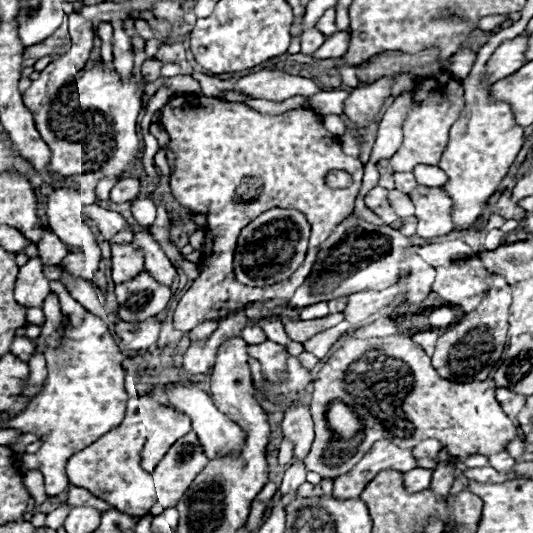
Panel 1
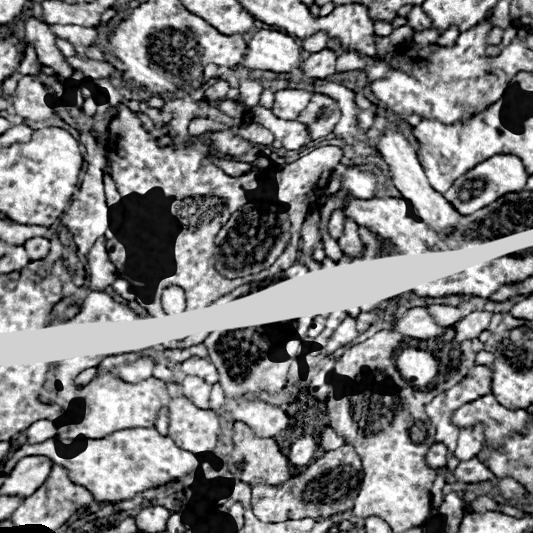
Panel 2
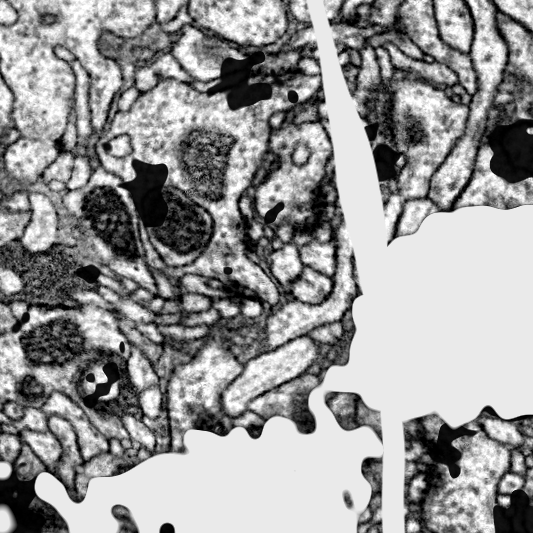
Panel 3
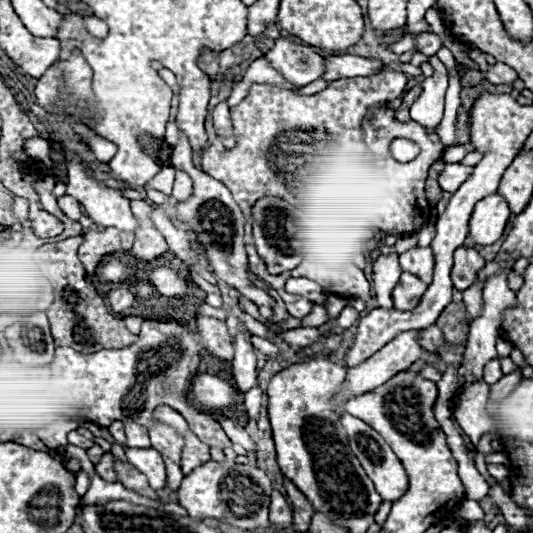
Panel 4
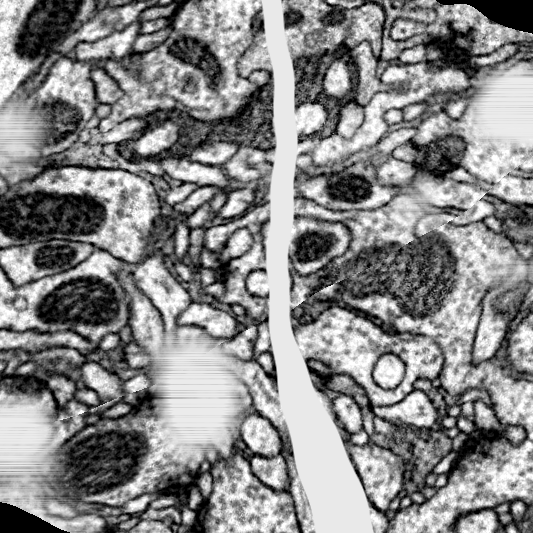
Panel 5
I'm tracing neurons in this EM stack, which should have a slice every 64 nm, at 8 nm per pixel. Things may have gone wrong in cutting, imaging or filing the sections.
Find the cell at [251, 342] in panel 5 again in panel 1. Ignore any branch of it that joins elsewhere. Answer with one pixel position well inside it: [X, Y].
[127, 260]

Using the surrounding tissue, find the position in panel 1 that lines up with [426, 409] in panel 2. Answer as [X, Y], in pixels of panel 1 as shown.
[384, 435]

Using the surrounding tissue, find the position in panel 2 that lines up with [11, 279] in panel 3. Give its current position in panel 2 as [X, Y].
[306, 443]

